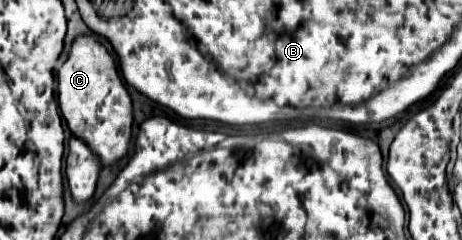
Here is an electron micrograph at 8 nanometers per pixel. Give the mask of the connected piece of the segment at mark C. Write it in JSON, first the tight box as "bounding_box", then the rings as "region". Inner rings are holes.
{"bounding_box":[59,37,133,165],"region":[[[77,37],[67,61],[59,65],[59,107],[73,135],[81,137],[109,165],[127,153],[133,125],[131,97],[111,53],[95,37]]]}

